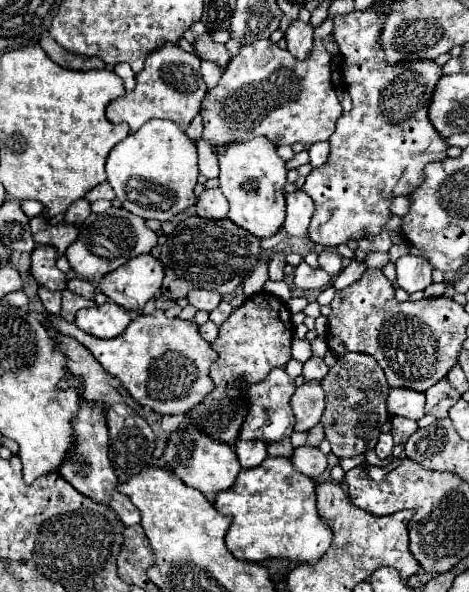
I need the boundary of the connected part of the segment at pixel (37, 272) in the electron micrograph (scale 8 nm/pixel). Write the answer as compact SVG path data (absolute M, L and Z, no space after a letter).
M37 246L31 258L33 258L31 274L41 286L45 286L47 290L65 290L67 288L67 276L55 266L57 250L53 246Z

